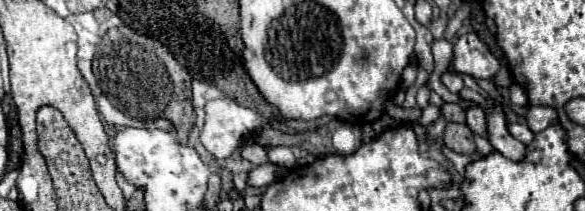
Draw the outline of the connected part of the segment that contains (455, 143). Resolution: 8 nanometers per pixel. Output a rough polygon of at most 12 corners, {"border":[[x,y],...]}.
{"border":[[448,123],[444,145],[462,155],[476,153],[468,125]]}

